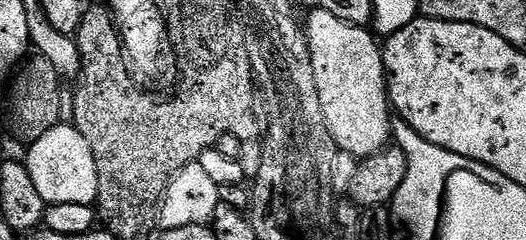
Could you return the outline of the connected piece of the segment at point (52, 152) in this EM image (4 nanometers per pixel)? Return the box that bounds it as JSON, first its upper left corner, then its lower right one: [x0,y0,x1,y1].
[23,125,99,205]

